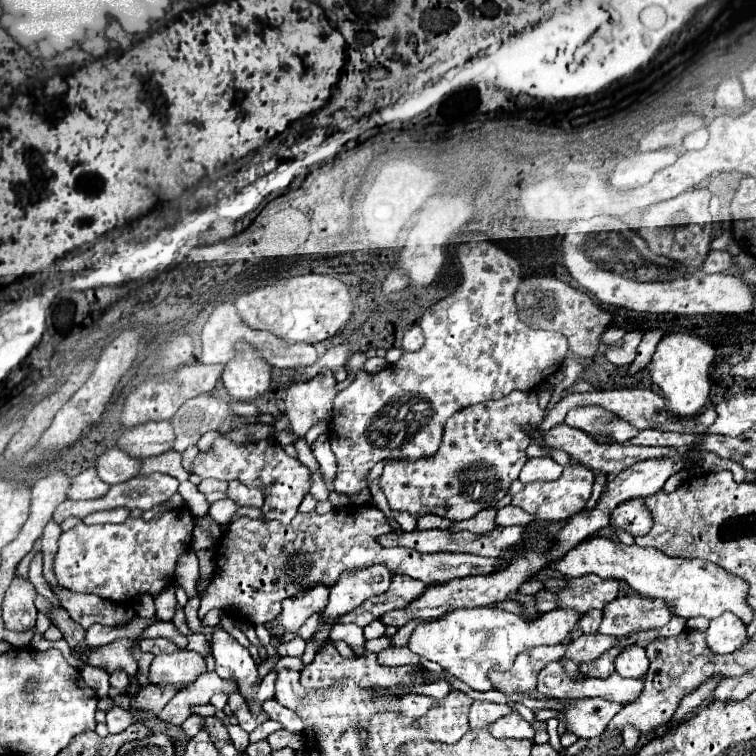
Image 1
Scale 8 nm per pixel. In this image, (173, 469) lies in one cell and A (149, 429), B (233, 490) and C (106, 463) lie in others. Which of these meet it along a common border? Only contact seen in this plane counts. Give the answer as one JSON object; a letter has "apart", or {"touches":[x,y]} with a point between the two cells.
{"A":{"touches":[156,455]},"B":"apart","C":{"touches":[139,466]}}

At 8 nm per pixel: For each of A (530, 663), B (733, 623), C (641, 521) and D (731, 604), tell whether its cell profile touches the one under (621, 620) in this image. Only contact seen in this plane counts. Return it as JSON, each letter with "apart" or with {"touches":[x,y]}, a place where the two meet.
{"A":"apart","B":"apart","C":"apart","D":{"touches":[661,599]}}

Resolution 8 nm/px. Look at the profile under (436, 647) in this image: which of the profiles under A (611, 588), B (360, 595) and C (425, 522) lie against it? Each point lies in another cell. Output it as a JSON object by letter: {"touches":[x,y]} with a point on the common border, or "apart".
{"A":{"touches":[571,609]},"B":"apart","C":"apart"}

